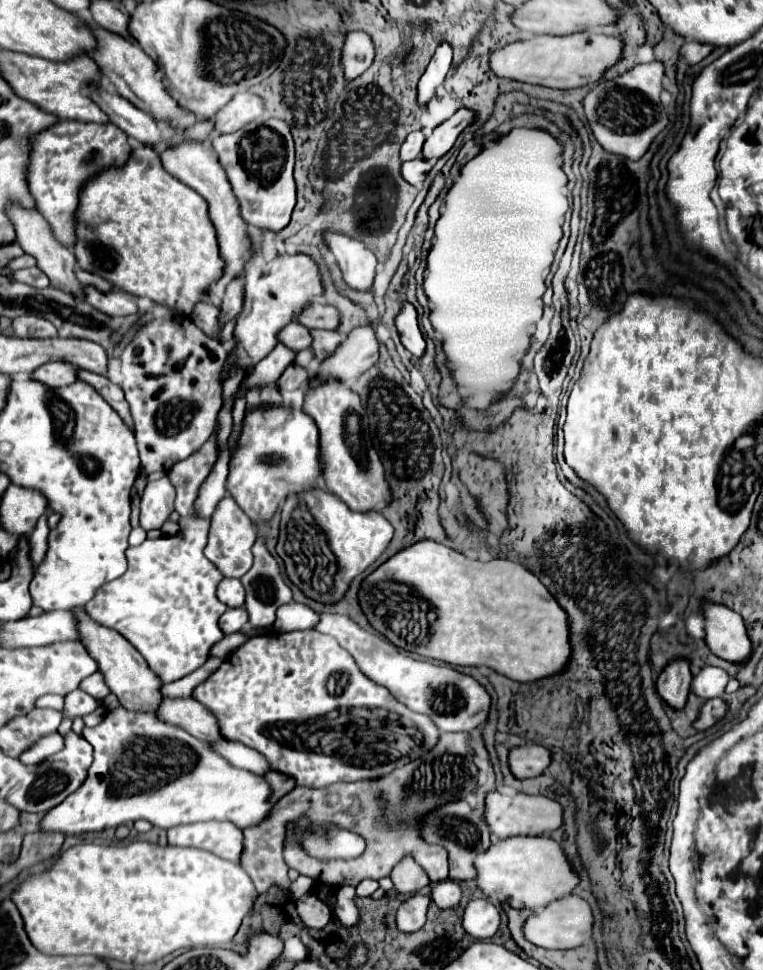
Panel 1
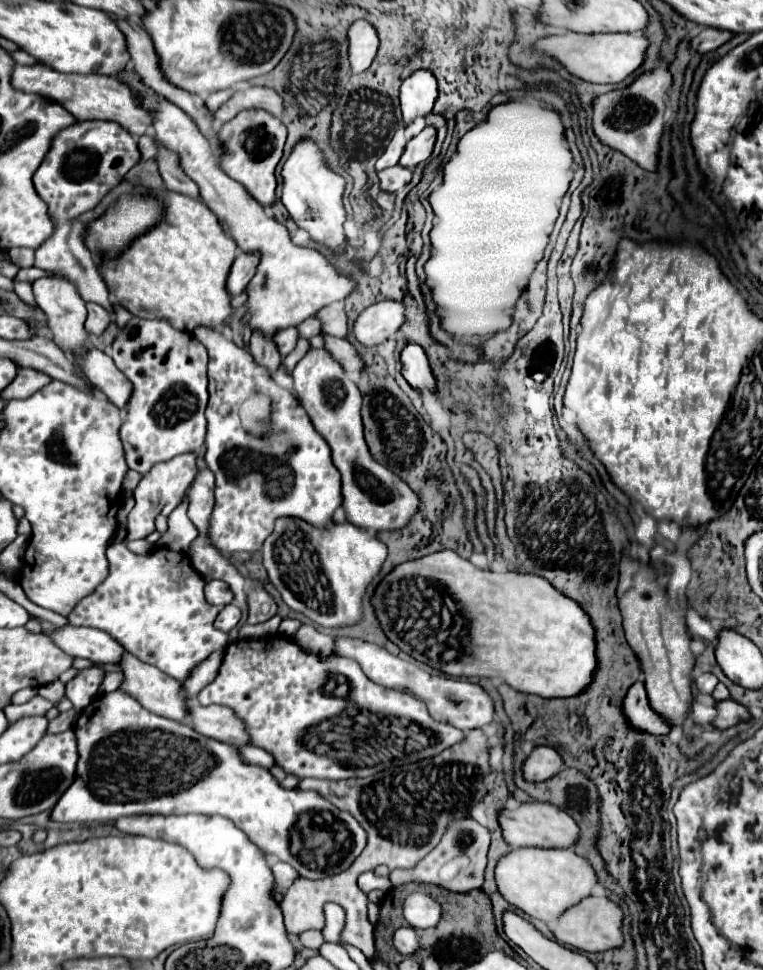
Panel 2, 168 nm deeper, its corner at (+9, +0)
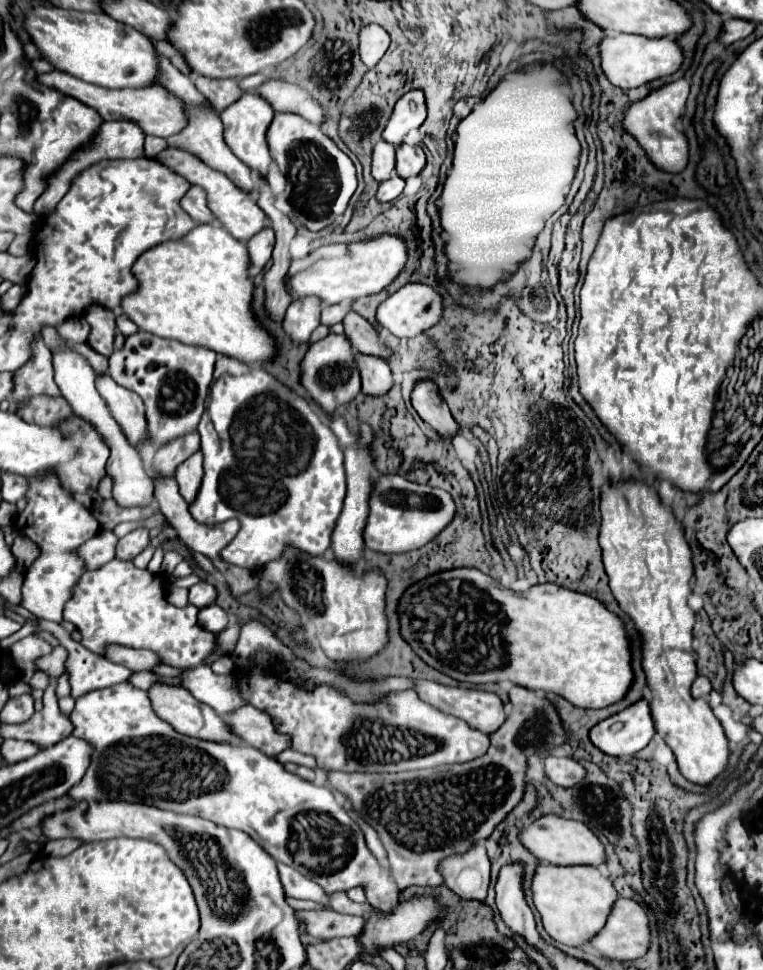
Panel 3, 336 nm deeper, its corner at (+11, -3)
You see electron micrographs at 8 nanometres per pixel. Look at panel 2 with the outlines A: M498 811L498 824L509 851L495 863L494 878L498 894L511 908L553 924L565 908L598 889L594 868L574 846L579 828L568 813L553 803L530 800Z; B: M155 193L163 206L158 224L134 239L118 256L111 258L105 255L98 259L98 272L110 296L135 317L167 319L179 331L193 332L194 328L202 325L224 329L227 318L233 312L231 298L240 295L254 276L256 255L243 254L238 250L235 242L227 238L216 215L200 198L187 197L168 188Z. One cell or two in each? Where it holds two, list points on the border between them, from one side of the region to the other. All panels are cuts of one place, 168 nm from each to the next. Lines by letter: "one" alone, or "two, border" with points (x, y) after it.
A: two, border (509, 848), (519, 846), (573, 848)
B: two, border (239, 251), (233, 258), (224, 286), (230, 298)

